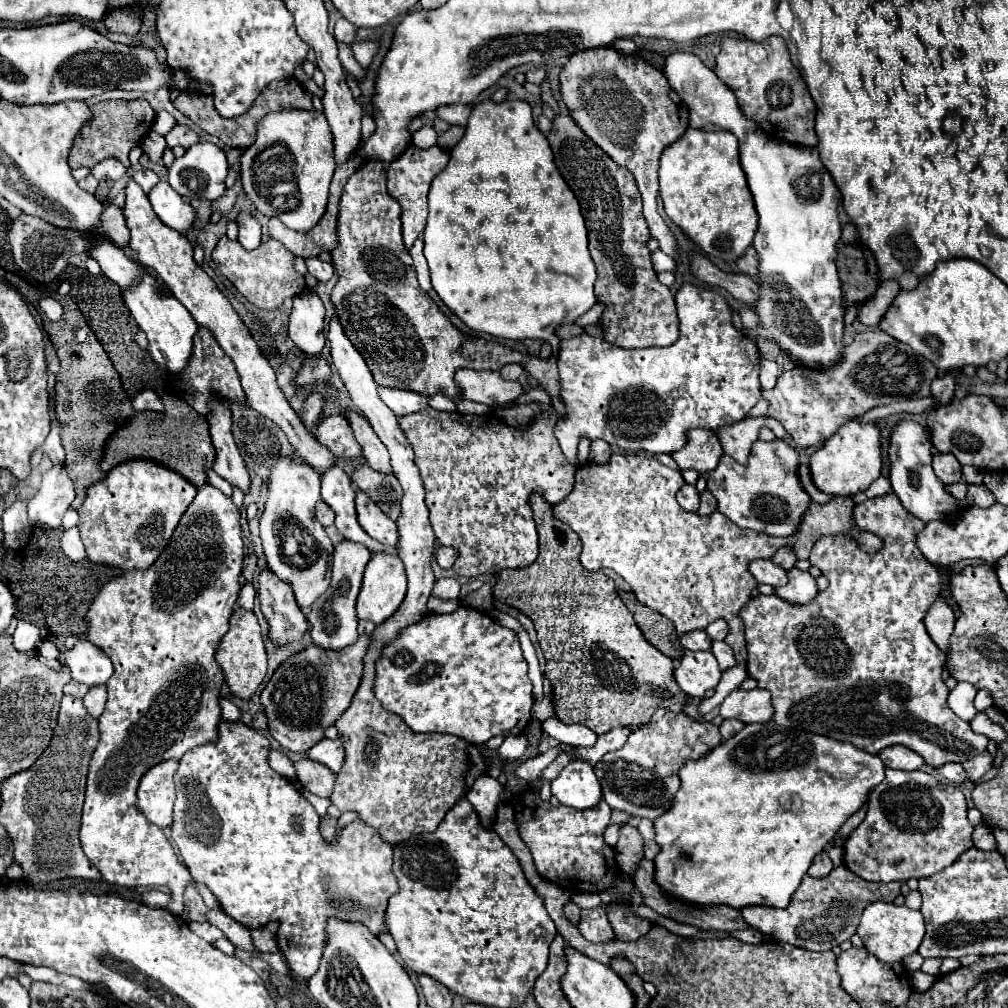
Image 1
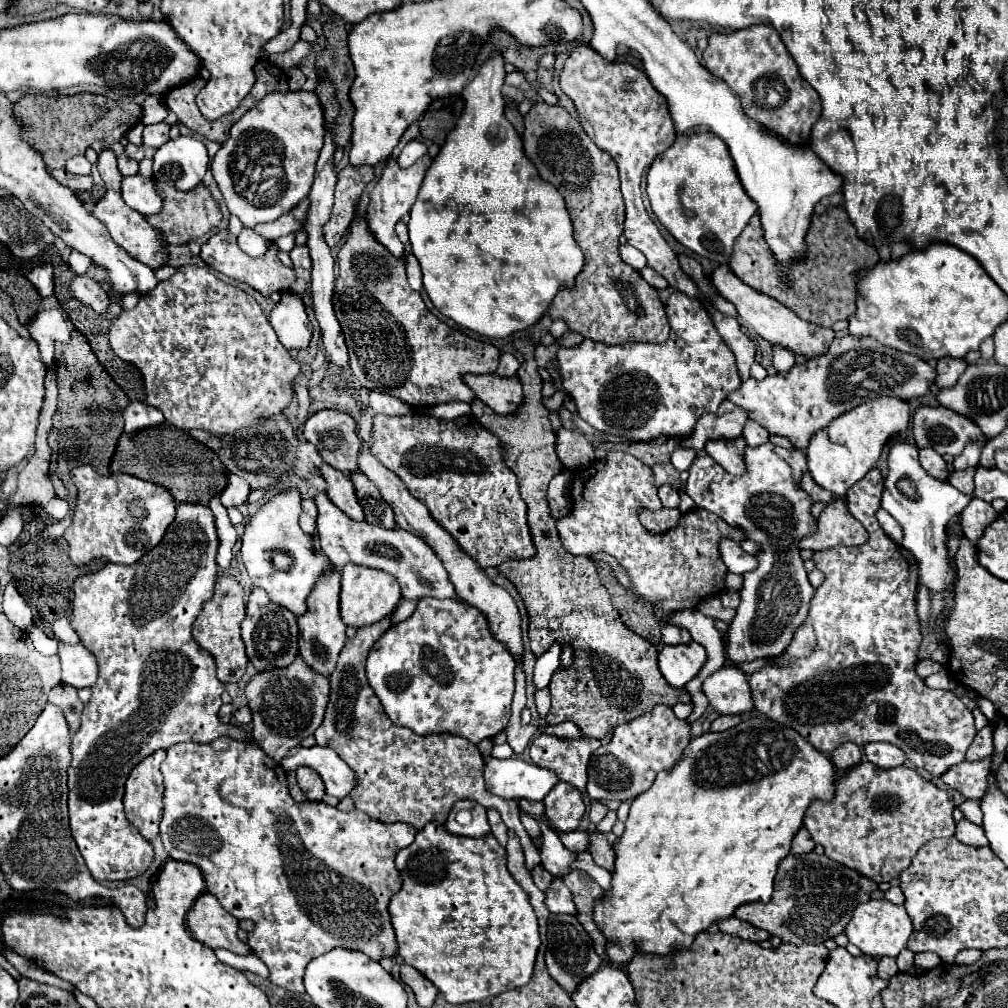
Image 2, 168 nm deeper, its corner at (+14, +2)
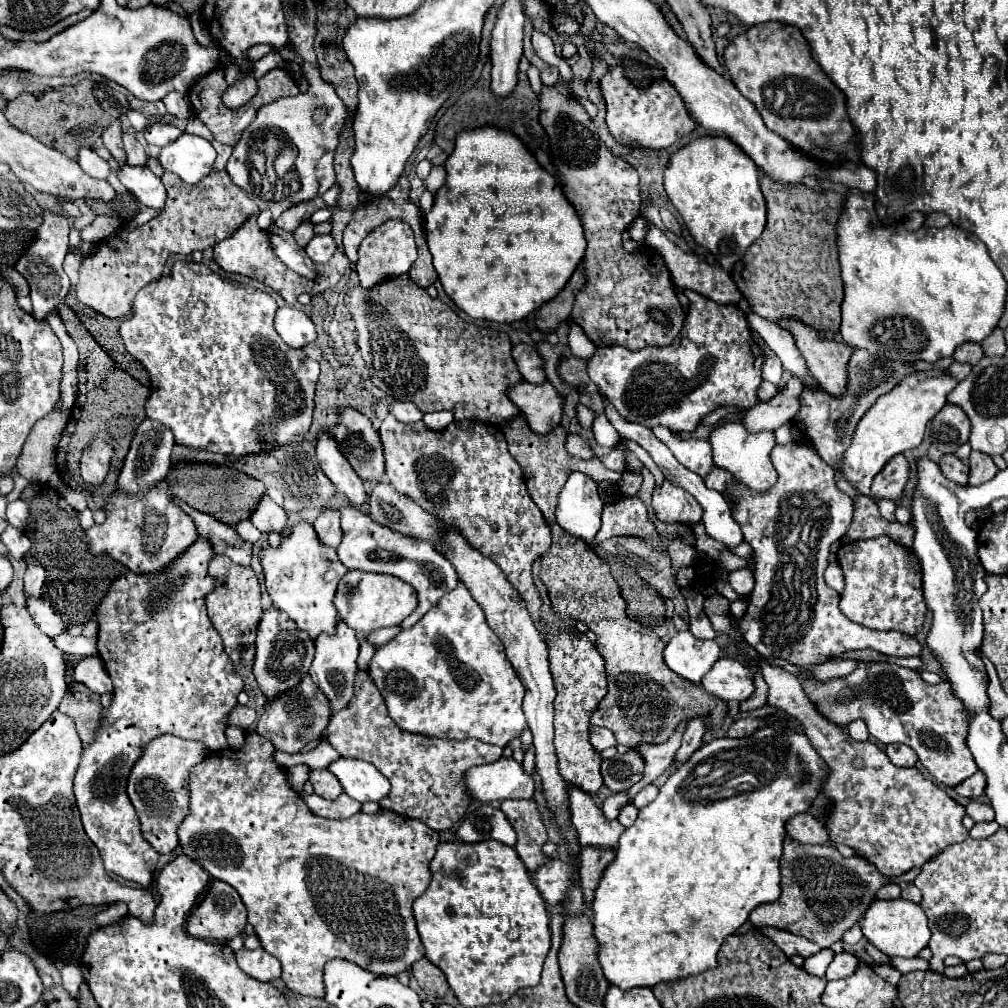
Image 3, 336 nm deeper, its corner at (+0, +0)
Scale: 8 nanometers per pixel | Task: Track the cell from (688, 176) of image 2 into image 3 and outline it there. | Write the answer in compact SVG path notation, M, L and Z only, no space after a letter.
M710 135L692 139L688 145L678 149L670 157L670 163L664 171L664 187L666 187L668 199L680 213L688 233L700 247L708 249L722 263L726 271L730 271L732 265L742 259L742 255L752 245L752 241L756 241L760 233L764 231L766 203L760 191L758 179L760 179L760 173L756 163L734 141L730 141L728 137L710 137Z

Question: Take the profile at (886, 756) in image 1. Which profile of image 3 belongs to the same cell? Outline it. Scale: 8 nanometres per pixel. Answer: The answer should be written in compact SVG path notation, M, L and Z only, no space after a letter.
M888 745L886 755L898 767L912 767L918 761L916 753L908 745Z

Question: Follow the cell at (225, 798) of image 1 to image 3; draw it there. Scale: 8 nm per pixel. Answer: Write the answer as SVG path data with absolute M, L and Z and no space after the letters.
M252 731L252 733L246 733L246 745L242 749L210 753L208 759L204 759L194 769L190 769L190 813L178 829L178 837L180 837L180 845L184 849L184 855L188 855L202 869L206 869L210 873L210 877L226 881L240 893L240 897L246 905L246 911L248 911L248 923L254 927L262 947L282 963L282 981L286 983L286 987L290 991L300 993L300 995L310 995L310 997L322 997L324 995L324 981L322 981L324 965L332 959L346 959L346 961L360 965L362 969L368 969L372 973L386 975L386 977L406 971L414 961L424 957L424 947L418 937L416 921L412 915L412 903L416 897L420 897L428 889L430 881L432 881L430 861L436 853L436 845L440 843L438 833L434 829L428 829L418 819L408 819L408 817L398 815L388 809L380 809L374 815L356 813L348 819L318 817L306 807L302 797L298 797L298 793L288 787L286 769L272 761L272 753L274 753L272 743L264 741L264 737L260 737L256 731Z

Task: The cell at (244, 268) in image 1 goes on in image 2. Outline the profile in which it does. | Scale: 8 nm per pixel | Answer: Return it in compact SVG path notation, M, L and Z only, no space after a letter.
M226 229L218 231L216 235L212 235L204 245L202 245L202 251L200 251L200 259L210 265L214 271L218 273L224 273L226 277L232 277L236 281L242 281L250 287L254 287L256 291L260 291L264 297L270 297L272 293L282 293L282 291L288 291L288 287L294 283L296 275L294 275L294 269L282 265L282 261L278 259L278 247L273 243L266 255L262 257L250 257L246 255L238 245L236 245L236 237L230 235Z

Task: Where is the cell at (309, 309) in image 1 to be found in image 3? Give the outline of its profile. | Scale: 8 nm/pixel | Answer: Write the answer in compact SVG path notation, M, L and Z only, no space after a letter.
M280 307L274 317L274 327L286 345L294 349L302 349L304 345L316 341L316 327L312 319L296 307Z

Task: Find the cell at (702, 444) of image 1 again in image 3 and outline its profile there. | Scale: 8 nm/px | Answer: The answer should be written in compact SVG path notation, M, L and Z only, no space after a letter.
M792 377L782 391L772 397L772 401L758 403L752 409L742 415L742 423L748 431L772 431L778 429L784 423L790 423L792 417L800 411L800 393L804 391L804 385L800 379Z

